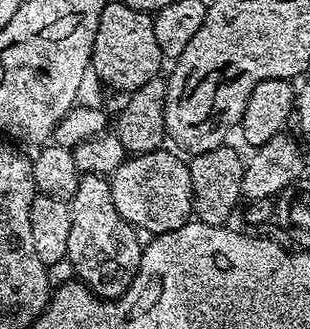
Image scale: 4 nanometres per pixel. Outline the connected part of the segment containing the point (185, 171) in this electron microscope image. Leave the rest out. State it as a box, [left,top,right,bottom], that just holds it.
[108,151,194,234]

